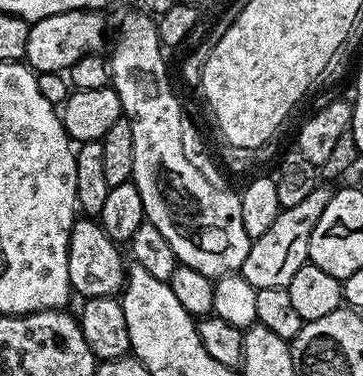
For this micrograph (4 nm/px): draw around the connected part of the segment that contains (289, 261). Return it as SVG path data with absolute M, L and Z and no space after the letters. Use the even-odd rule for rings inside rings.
M319 186L303 198L297 206L288 206L279 211L278 217L264 230L264 234L253 237L248 258L244 258L240 274L256 289L286 288L288 282L296 275L296 270L304 266L310 259L310 232L316 230L316 222L320 222L320 214L324 214L324 206L328 206L332 195L329 187Z

